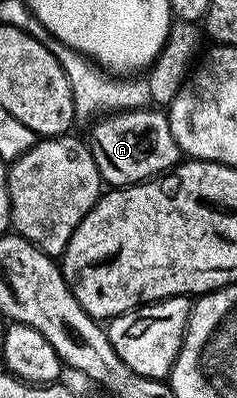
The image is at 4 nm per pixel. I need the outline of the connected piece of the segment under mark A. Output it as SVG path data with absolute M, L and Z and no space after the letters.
M165 109L122 110L118 114L99 117L94 124L88 145L107 187L134 186L137 182L147 181L179 165L180 151L172 136Z

